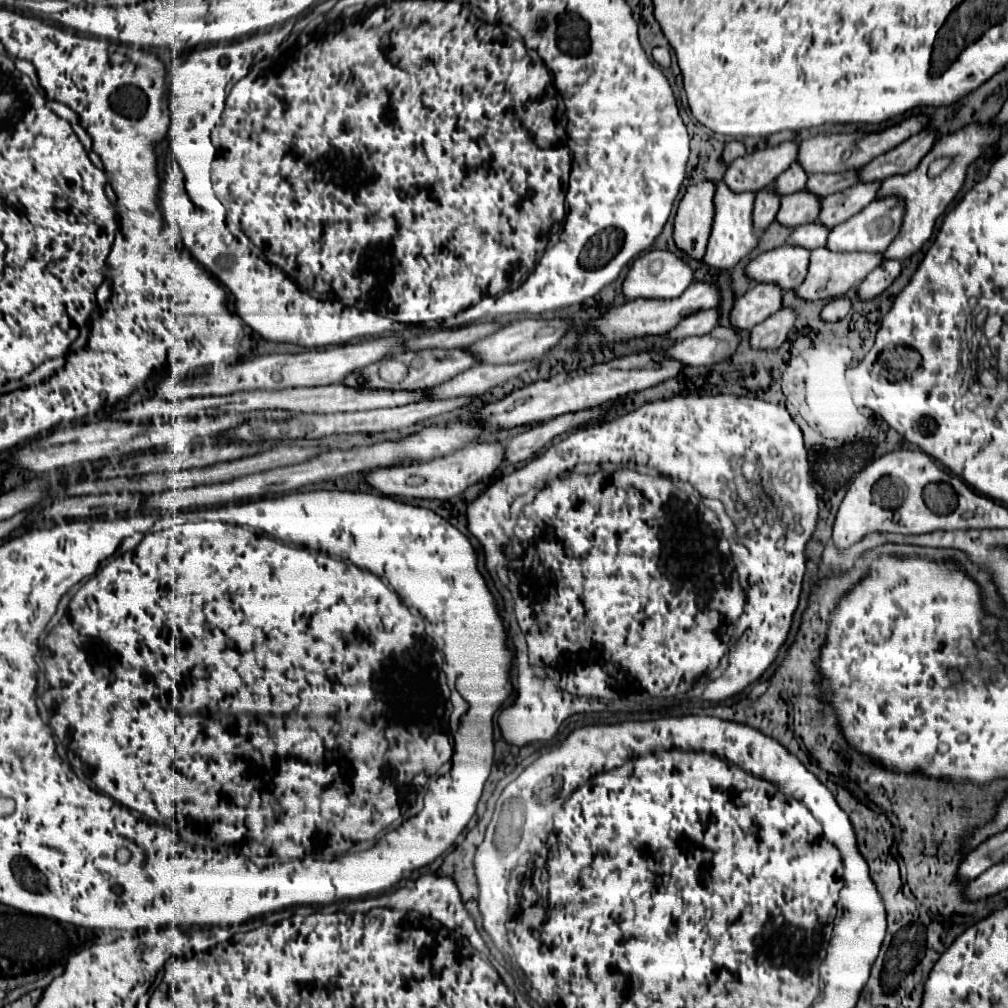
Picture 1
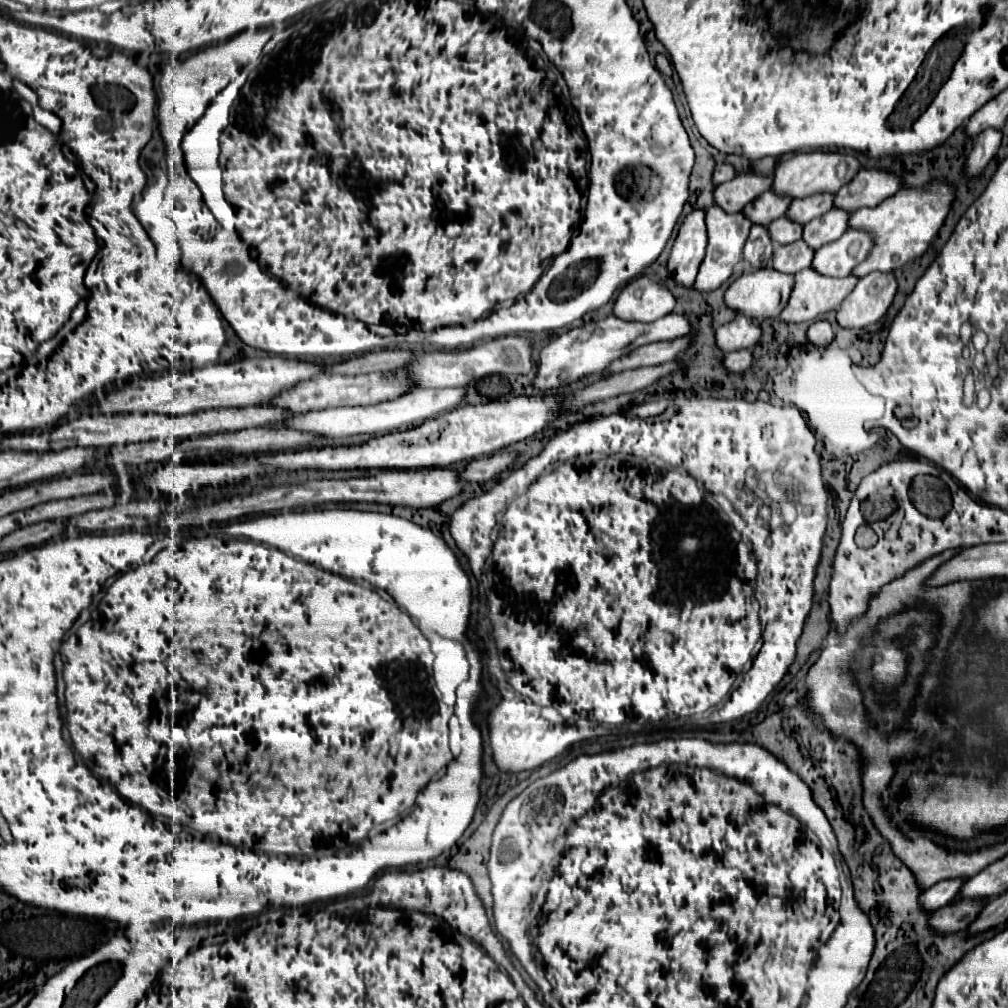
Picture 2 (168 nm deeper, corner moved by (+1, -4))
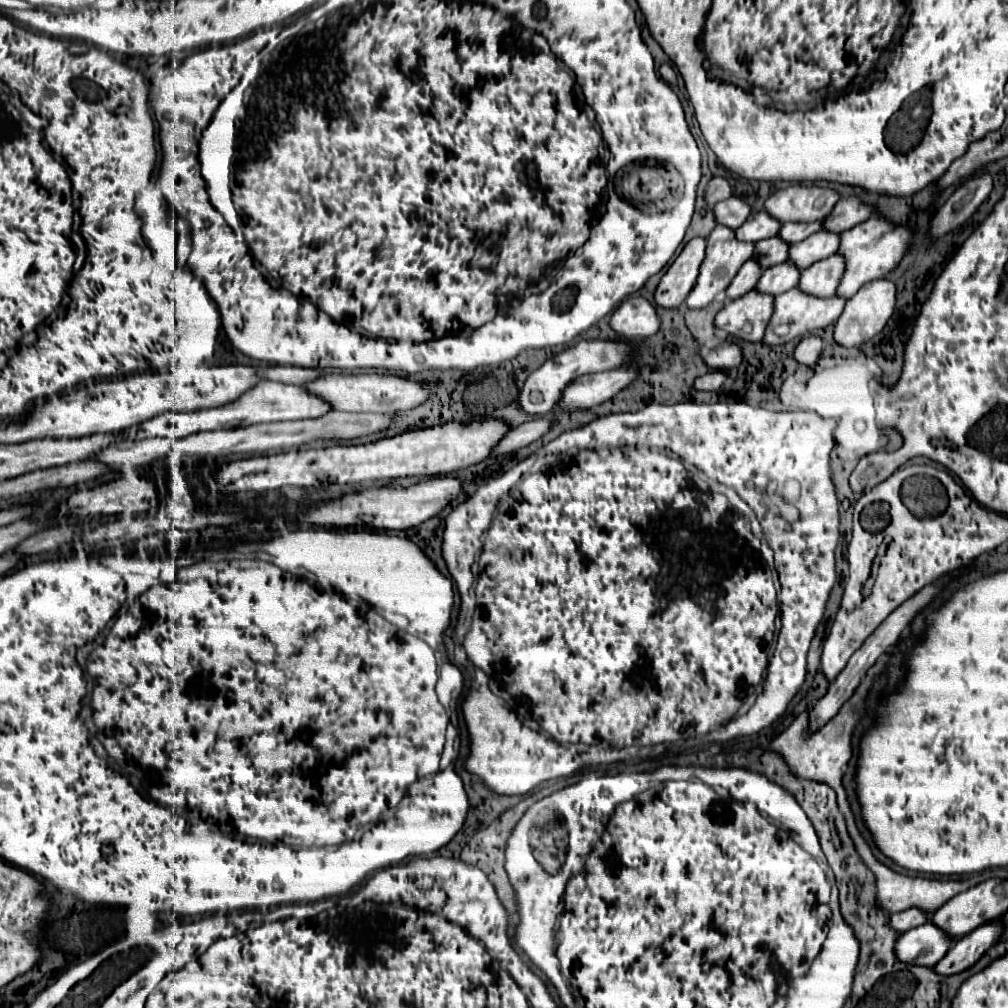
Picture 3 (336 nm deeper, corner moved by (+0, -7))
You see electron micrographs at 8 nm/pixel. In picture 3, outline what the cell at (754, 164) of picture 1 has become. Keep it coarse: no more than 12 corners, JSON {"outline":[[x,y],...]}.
{"outline":[[742,197],[714,205],[716,223],[738,229],[752,211]]}

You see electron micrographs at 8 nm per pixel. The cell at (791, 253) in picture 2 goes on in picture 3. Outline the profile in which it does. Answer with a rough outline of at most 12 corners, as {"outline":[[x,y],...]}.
{"outline":[[788,259],[764,269],[756,289],[780,295],[798,287],[800,269]]}

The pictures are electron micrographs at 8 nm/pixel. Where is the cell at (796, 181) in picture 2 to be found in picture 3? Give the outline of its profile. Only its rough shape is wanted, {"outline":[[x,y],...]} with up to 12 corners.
{"outline":[[788,185],[766,199],[778,221],[824,219],[840,195]]}

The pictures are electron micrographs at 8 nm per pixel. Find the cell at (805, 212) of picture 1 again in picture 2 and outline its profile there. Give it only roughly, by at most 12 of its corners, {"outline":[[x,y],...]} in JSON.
{"outline":[[775,220],[767,232],[771,240],[793,244],[801,240],[801,226]]}

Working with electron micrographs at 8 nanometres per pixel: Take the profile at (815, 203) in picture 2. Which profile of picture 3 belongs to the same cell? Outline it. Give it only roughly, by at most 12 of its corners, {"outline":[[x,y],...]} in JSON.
{"outline":[[784,223],[778,235],[786,243],[806,239],[822,229],[818,223]]}

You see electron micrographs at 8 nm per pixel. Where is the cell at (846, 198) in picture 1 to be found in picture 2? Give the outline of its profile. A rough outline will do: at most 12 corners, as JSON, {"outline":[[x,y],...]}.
{"outline":[[833,208],[803,228],[813,250],[847,230],[847,212]]}

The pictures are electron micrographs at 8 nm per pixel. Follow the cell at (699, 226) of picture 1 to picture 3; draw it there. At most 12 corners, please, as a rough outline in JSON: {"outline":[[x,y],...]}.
{"outline":[[690,239],[664,273],[656,303],[680,307],[698,279],[706,239]]}

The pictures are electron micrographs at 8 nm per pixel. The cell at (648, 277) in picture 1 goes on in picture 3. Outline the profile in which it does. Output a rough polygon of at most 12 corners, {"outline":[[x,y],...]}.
{"outline":[[630,295],[610,327],[626,339],[646,339],[660,327],[656,307]]}

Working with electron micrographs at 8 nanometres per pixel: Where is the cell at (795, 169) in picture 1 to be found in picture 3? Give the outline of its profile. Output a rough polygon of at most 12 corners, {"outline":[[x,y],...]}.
{"outline":[[758,211],[736,229],[742,241],[778,235],[782,223]]}

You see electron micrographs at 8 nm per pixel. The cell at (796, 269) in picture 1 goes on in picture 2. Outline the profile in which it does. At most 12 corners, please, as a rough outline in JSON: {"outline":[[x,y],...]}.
{"outline":[[745,272],[725,306],[753,320],[777,318],[793,276]]}

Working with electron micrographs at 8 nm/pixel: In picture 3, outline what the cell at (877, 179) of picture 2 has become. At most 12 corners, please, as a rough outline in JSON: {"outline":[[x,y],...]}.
{"outline":[[856,195],[842,197],[824,229],[842,233],[870,219],[874,207]]}

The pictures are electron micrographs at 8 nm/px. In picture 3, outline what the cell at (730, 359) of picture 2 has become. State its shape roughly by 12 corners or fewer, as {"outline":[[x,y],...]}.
{"outline":[[710,371],[694,381],[702,391],[718,391],[728,379],[726,371]]}

